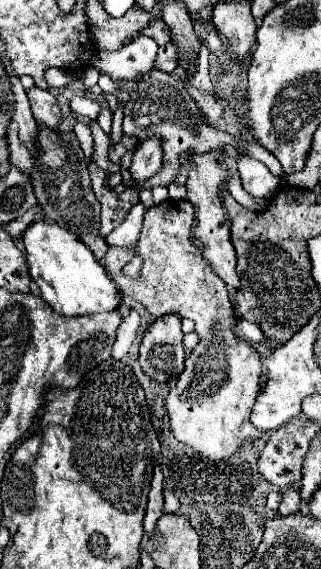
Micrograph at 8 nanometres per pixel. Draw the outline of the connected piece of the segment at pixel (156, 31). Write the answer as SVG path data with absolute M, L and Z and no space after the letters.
M151 20L149 26L143 30L143 34L149 36L149 38L153 38L159 46L165 46L165 44L171 42L171 36L167 36L167 24L157 22L157 20Z

